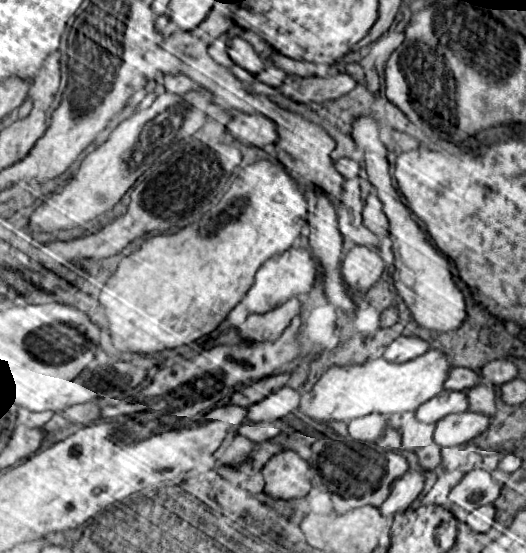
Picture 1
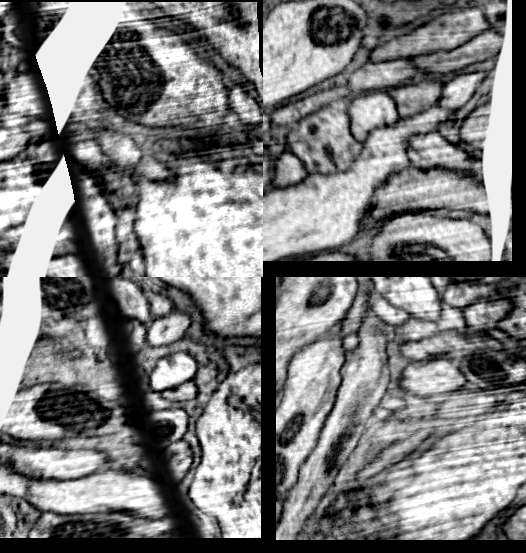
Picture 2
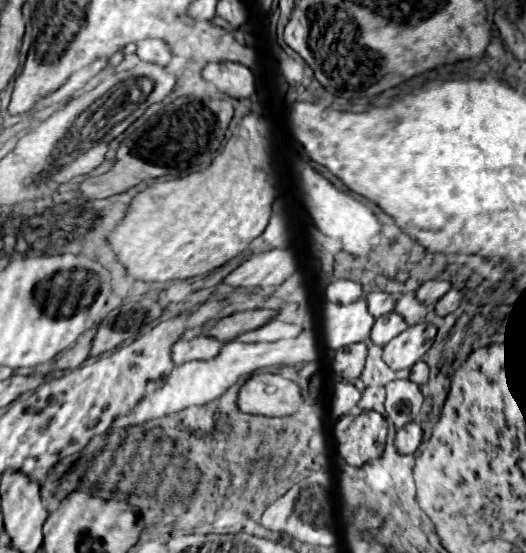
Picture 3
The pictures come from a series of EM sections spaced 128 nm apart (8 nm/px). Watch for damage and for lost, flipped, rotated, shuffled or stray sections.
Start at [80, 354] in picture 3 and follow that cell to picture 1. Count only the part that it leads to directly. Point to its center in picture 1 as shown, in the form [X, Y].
[83, 414]

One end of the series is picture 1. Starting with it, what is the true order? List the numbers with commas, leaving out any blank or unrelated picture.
1, 3, 2

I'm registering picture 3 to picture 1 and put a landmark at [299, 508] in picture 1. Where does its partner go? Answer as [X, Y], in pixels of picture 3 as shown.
[288, 422]

